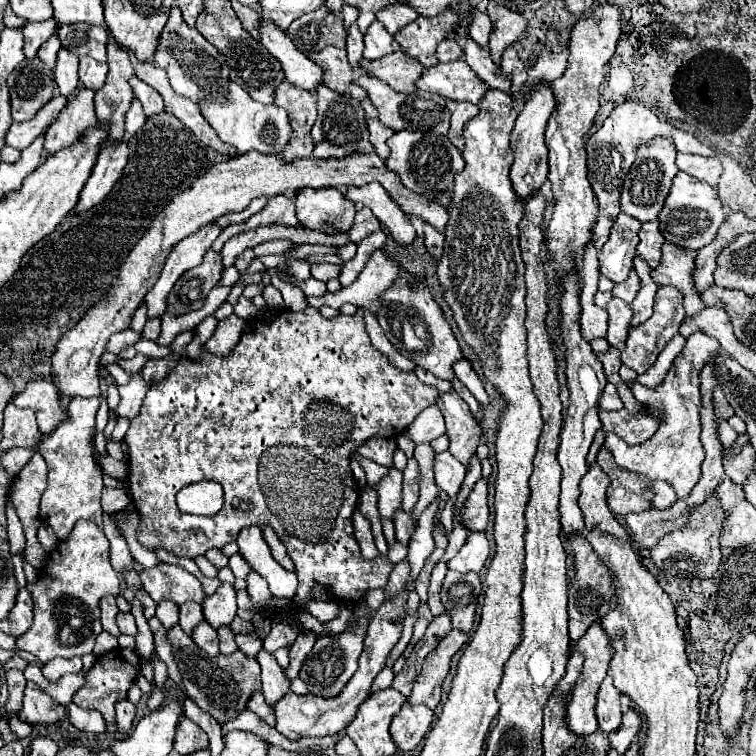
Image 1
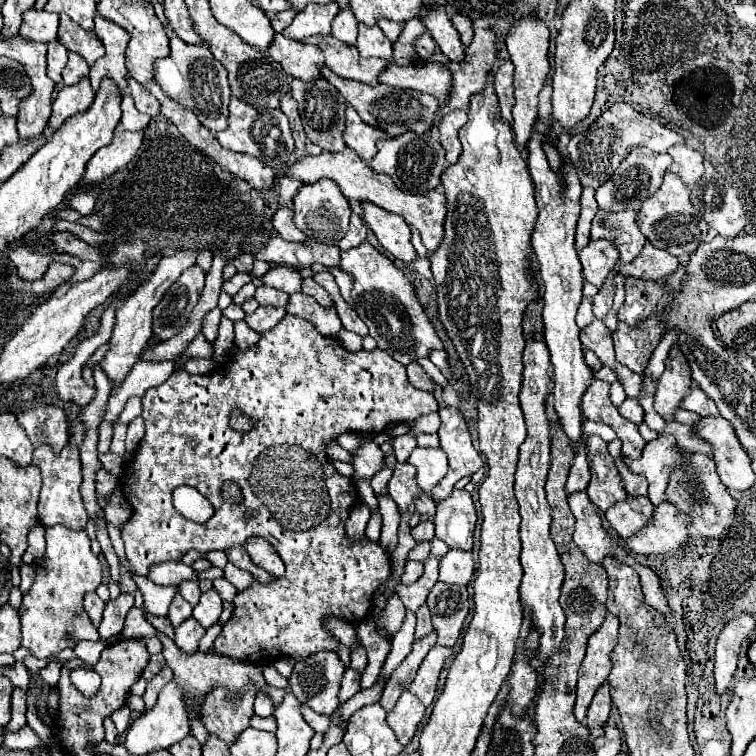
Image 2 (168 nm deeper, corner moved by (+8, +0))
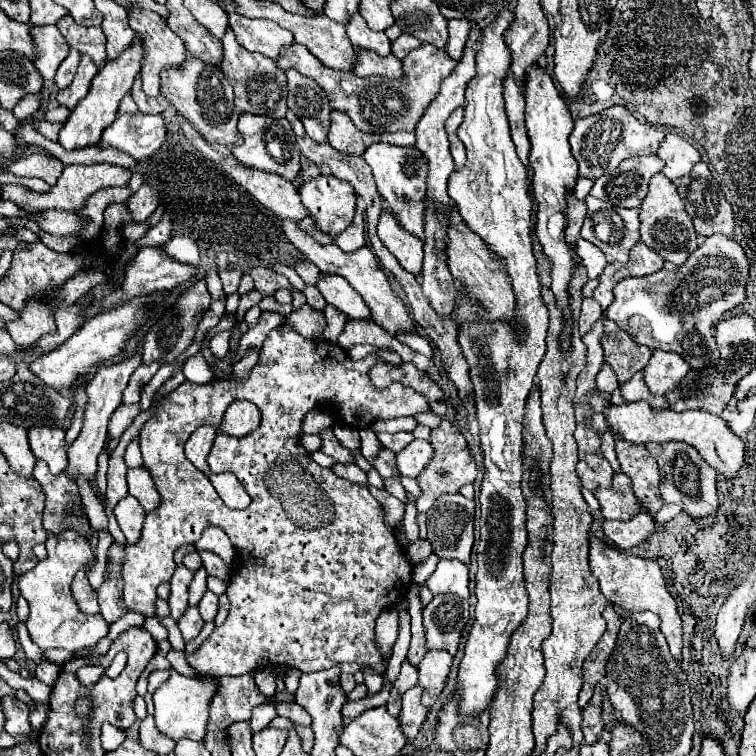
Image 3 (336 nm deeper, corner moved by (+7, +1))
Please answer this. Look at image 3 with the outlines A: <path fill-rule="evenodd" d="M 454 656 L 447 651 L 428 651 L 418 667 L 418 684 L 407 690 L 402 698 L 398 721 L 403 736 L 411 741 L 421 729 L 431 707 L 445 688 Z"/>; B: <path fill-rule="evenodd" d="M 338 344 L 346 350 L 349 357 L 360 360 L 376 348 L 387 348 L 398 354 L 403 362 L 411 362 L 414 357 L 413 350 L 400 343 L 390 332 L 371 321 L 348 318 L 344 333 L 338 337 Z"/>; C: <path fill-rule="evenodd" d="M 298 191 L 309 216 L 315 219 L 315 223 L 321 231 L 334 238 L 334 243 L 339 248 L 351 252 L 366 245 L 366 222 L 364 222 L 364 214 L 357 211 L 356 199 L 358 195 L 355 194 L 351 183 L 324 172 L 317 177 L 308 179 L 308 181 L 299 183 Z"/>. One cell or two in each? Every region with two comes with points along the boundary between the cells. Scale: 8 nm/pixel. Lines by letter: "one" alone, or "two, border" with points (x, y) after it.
A: two, border (418, 684), (422, 689), (421, 702), (427, 708)
B: two, border (376, 347), (372, 344), (360, 343), (354, 344), (347, 351)
C: two, border (357, 211), (353, 215), (351, 222), (333, 237)

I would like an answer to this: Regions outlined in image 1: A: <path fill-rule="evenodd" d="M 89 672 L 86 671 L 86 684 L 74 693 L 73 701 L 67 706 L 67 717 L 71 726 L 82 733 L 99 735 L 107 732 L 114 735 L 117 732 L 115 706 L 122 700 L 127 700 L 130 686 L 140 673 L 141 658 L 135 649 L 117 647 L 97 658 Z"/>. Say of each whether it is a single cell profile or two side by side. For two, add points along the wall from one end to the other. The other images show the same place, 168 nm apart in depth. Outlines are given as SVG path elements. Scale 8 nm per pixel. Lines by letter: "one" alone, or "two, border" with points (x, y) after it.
A: two, border (72, 701), (85, 709), (96, 710), (104, 720), (106, 731)

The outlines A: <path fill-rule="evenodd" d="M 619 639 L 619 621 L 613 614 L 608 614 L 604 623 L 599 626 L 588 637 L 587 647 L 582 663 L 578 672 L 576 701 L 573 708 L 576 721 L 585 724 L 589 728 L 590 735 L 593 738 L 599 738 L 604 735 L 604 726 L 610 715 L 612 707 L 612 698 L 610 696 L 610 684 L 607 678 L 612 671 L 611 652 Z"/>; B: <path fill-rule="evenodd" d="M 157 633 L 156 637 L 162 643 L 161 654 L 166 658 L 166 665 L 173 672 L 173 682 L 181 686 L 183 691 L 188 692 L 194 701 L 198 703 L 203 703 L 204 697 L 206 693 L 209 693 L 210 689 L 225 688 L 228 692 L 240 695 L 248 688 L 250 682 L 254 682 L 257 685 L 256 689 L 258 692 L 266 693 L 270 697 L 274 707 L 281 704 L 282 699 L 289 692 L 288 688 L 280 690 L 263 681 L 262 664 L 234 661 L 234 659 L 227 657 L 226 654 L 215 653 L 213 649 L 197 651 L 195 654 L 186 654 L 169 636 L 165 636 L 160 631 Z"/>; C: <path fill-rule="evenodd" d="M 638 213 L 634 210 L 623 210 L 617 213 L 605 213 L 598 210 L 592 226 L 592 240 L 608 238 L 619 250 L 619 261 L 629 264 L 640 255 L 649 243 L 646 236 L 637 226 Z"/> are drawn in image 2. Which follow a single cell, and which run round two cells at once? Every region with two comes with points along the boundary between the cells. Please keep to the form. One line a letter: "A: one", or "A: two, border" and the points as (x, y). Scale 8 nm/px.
A: two, border (606, 681), (595, 690), (587, 706), (585, 723)
B: one
C: one

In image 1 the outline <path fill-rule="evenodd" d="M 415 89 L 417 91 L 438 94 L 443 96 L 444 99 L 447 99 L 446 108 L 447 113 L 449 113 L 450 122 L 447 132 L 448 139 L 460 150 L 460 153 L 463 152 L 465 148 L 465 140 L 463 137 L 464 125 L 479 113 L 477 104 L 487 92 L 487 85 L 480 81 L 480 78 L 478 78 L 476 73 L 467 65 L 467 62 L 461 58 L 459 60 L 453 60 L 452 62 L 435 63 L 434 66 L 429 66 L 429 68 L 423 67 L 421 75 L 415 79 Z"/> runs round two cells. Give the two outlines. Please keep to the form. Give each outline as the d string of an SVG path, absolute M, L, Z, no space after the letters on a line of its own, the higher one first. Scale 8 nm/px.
M461 58L435 63L429 68L423 67L421 75L415 79L415 89L438 94L447 100L467 101L477 105L488 87Z
M446 101L447 113L449 113L449 130L447 132L448 139L452 144L463 152L465 148L465 140L463 137L464 125L467 124L471 118L479 113L479 108L476 104L467 101Z

